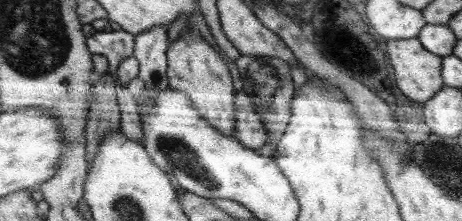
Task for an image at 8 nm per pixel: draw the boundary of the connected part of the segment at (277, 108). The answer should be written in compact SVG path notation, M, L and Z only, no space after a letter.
M239 55L236 61L237 69L243 81L242 91L251 99L251 103L258 107L258 113L262 115L266 123L269 141L259 149L259 153L273 153L277 151L278 142L286 131L291 117L291 107L295 95L291 68L287 61L269 56Z

